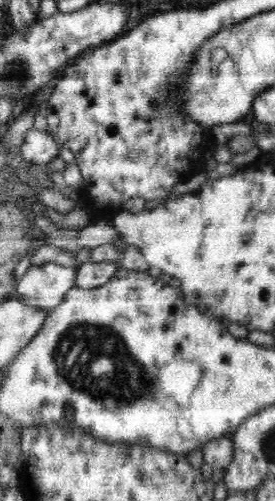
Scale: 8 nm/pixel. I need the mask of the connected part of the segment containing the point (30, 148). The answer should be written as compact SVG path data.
M32 129L25 135L20 155L28 164L45 166L53 159L60 158L60 149L52 135Z

